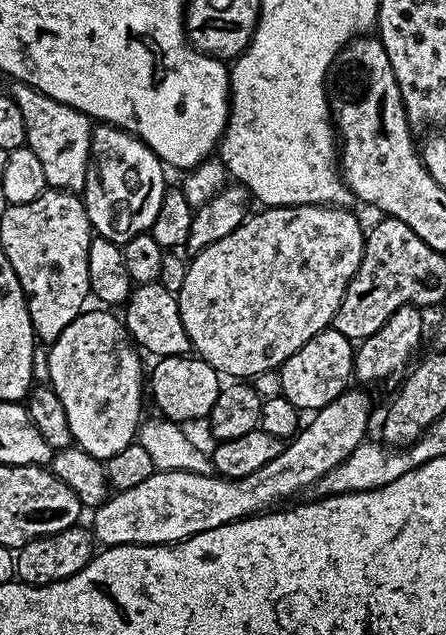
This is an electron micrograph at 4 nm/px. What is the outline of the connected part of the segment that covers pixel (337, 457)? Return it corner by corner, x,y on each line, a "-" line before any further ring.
367,390
344,391
330,405
315,412
312,419
285,442
282,453
258,473
241,479
225,479
215,473
199,475
193,471
158,471
134,489
117,491
95,508
96,515
90,530
97,544
104,547
121,547
131,543
178,543
206,529
218,529
235,519
247,519
269,510
279,499
288,499
299,491
315,488
316,483
330,469
344,463
354,449
365,442
368,422
372,419
372,399

